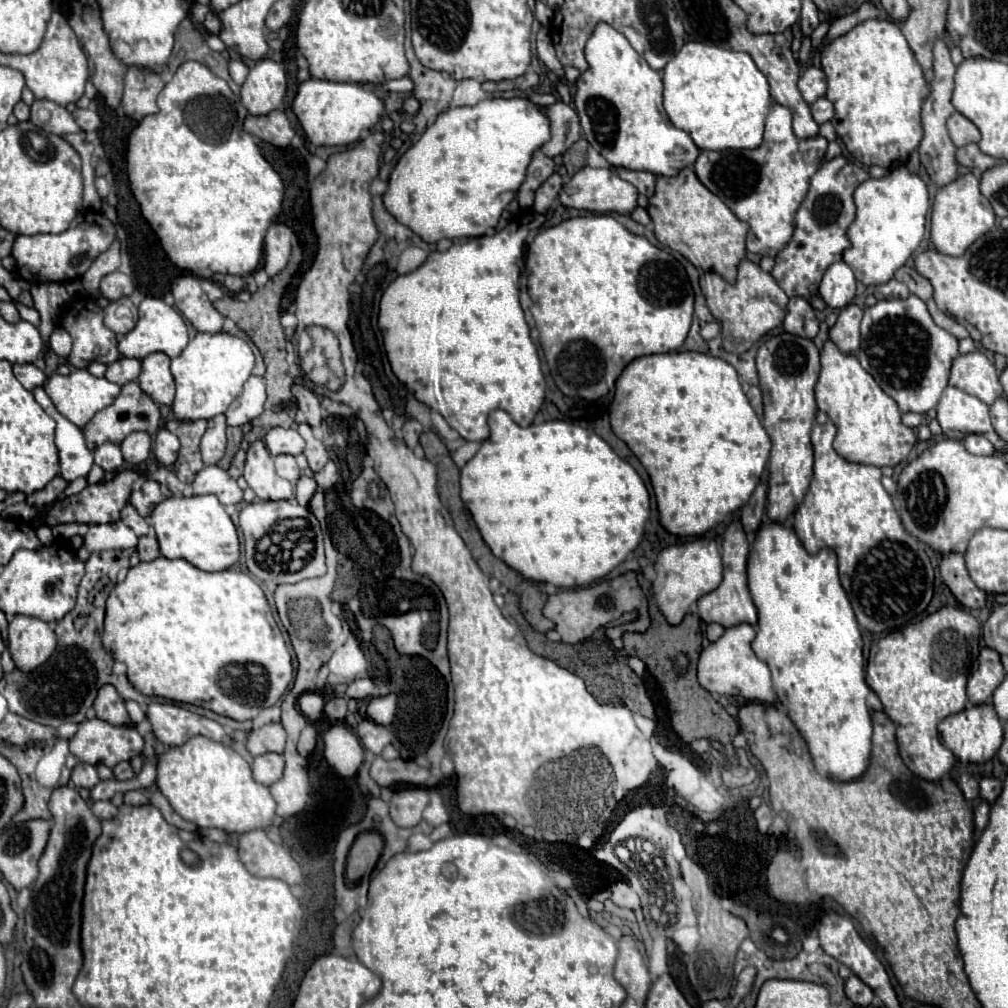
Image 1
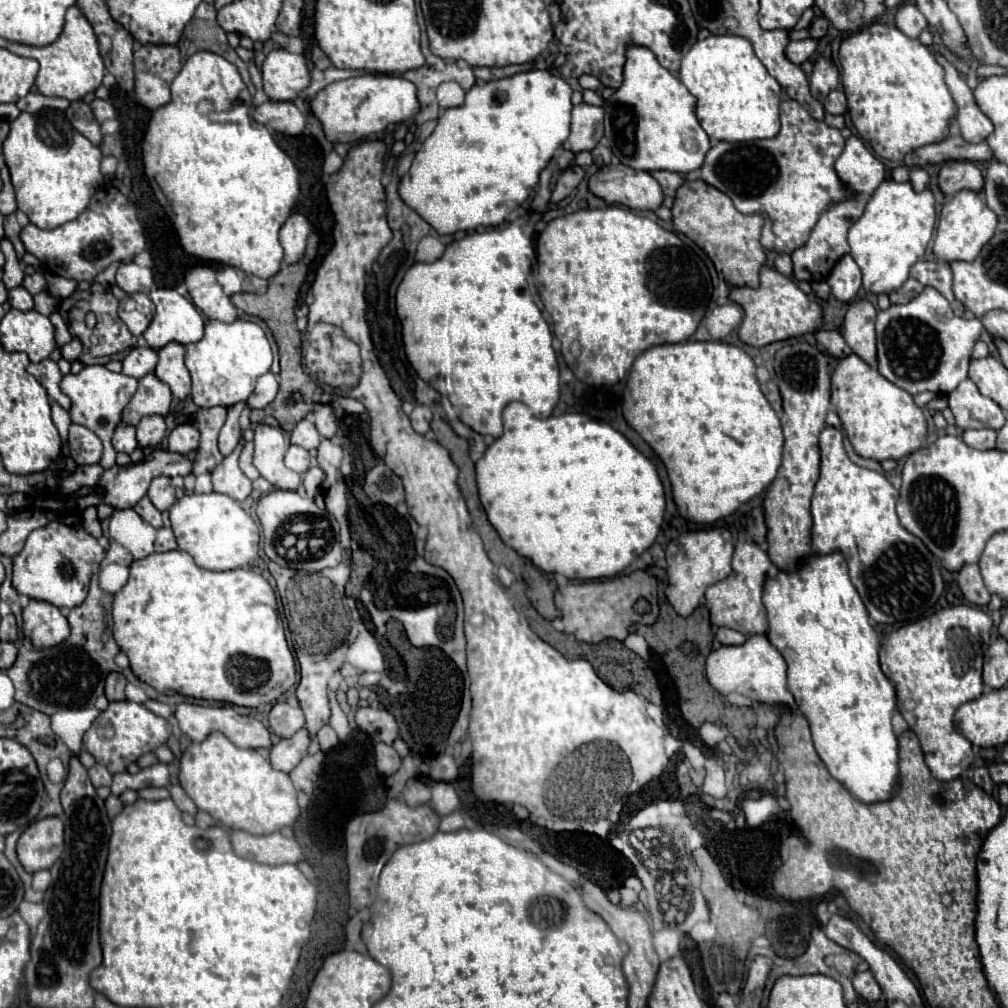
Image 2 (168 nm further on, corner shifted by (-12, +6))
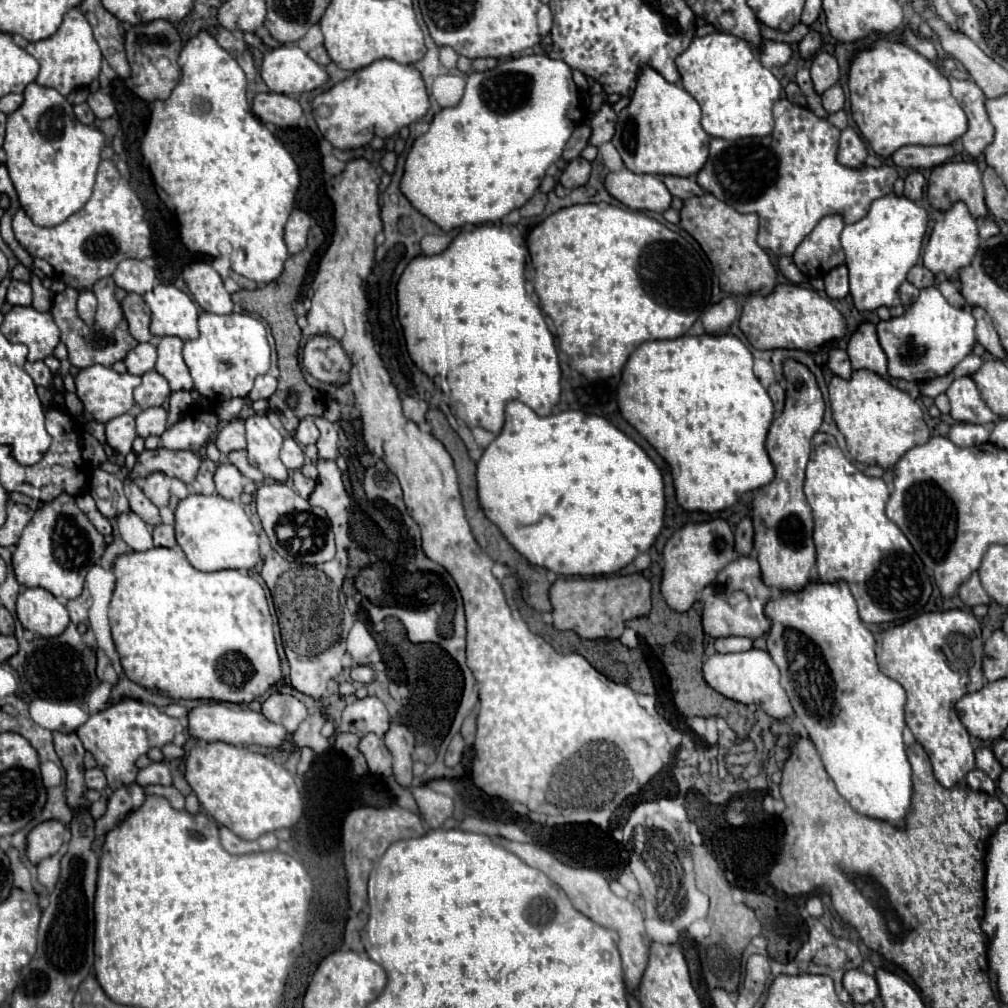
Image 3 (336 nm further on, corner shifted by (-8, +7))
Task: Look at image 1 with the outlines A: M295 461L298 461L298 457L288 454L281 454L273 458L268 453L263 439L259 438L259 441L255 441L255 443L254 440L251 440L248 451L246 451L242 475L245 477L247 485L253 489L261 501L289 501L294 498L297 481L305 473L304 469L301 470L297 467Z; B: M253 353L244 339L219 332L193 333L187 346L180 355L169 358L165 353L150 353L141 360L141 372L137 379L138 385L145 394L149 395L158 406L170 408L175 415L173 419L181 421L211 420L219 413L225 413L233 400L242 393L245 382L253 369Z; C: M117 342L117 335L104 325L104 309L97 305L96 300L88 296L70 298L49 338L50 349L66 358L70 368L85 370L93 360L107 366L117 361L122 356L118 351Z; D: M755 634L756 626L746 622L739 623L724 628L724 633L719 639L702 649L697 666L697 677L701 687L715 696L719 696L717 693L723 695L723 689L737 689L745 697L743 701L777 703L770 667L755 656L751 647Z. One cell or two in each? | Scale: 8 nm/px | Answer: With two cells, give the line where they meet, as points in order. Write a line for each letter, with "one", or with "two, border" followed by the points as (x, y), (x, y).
A: two, border (274, 458), (273, 465), (275, 471), (295, 484)
B: two, border (170, 358), (169, 369), (175, 383), (175, 394), (170, 408)
C: two, border (56, 324), (68, 334), (71, 340), (70, 353), (66, 358)
D: one

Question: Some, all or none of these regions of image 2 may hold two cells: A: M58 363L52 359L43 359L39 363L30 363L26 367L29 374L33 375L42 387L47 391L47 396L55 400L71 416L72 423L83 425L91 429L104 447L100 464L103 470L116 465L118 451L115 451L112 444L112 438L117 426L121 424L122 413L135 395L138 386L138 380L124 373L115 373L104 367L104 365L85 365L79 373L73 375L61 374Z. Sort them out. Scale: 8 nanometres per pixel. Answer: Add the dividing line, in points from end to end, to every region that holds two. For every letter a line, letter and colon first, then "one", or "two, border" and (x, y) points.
A: two, border (64, 375), (60, 380), (59, 388), (70, 400), (71, 404), (68, 412)

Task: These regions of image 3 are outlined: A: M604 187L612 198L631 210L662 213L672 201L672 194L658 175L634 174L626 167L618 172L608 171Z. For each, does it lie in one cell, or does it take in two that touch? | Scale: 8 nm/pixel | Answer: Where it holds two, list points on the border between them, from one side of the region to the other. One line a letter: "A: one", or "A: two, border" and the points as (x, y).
A: one

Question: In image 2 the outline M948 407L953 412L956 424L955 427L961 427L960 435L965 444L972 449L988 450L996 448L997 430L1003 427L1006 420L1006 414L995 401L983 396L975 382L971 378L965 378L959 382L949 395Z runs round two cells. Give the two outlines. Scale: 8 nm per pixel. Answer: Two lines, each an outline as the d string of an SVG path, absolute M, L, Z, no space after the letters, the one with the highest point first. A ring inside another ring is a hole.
M971 378L959 382L949 395L948 407L953 412L959 431L967 429L989 428L1001 429L1006 420L1006 414L995 401L983 396Z
M989 428L967 429L960 435L965 444L972 449L988 450L996 448L997 431Z

